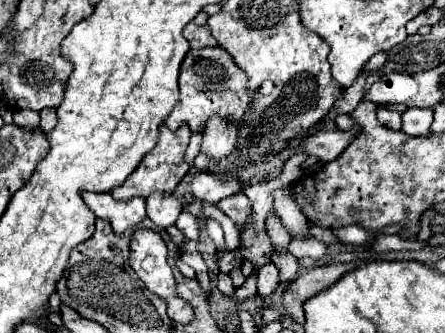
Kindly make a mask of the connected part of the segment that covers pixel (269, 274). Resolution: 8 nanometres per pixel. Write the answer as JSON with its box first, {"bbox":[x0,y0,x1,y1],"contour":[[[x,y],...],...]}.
{"bbox":[257,265,279,295],"contour":[[[265,265],[259,271],[259,281],[257,281],[257,293],[259,295],[269,295],[277,289],[279,285],[279,269],[275,265]]]}

